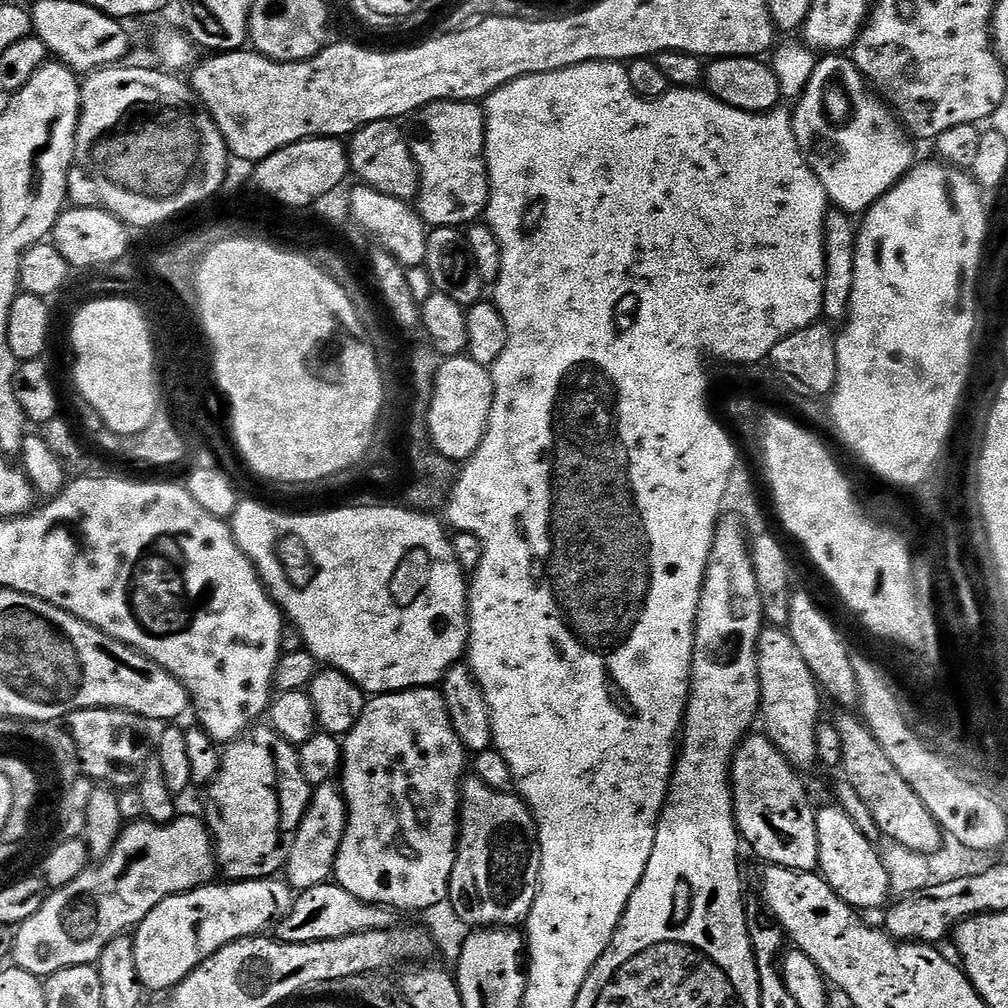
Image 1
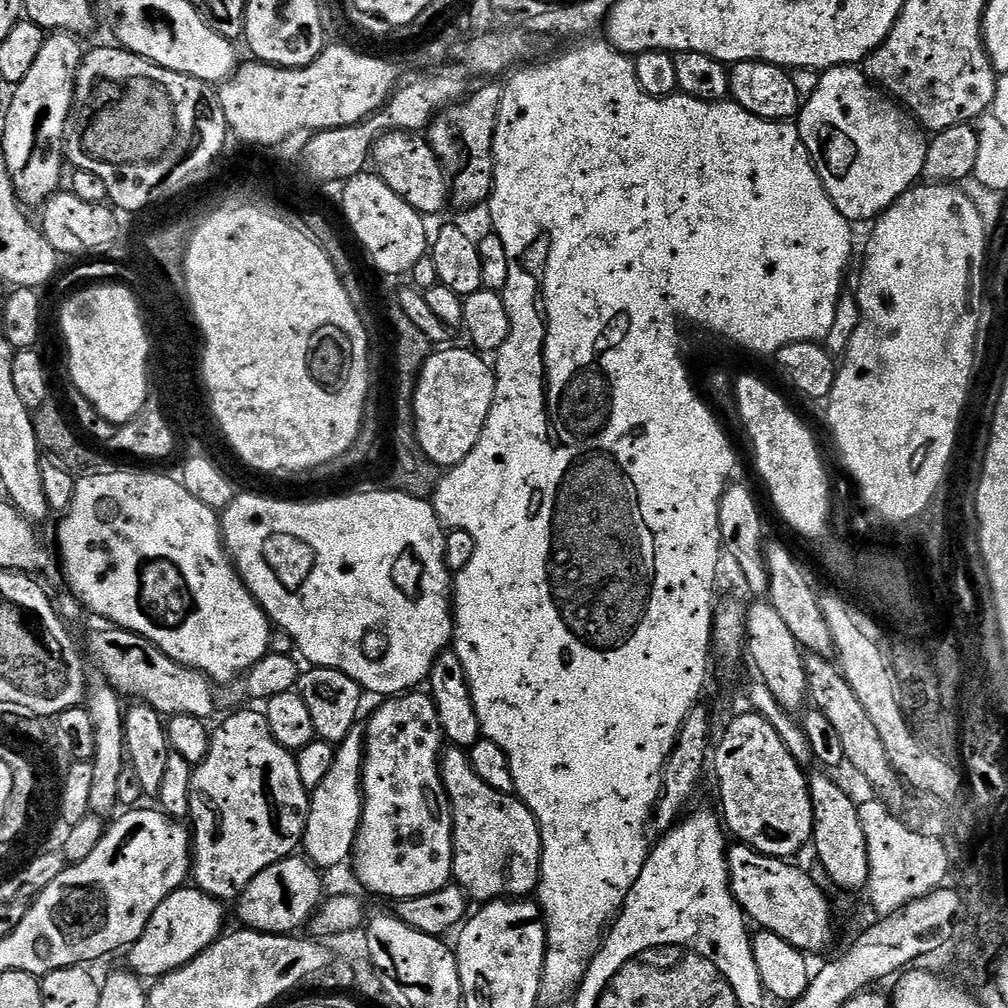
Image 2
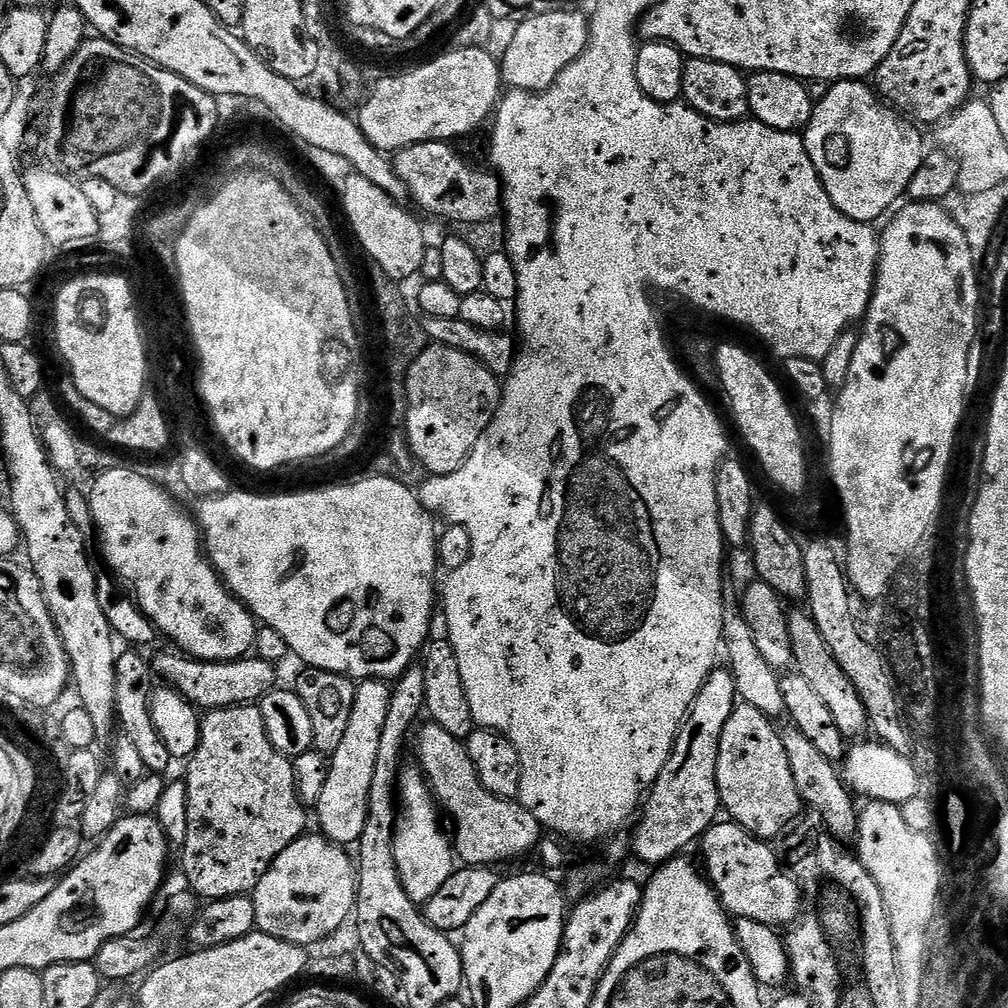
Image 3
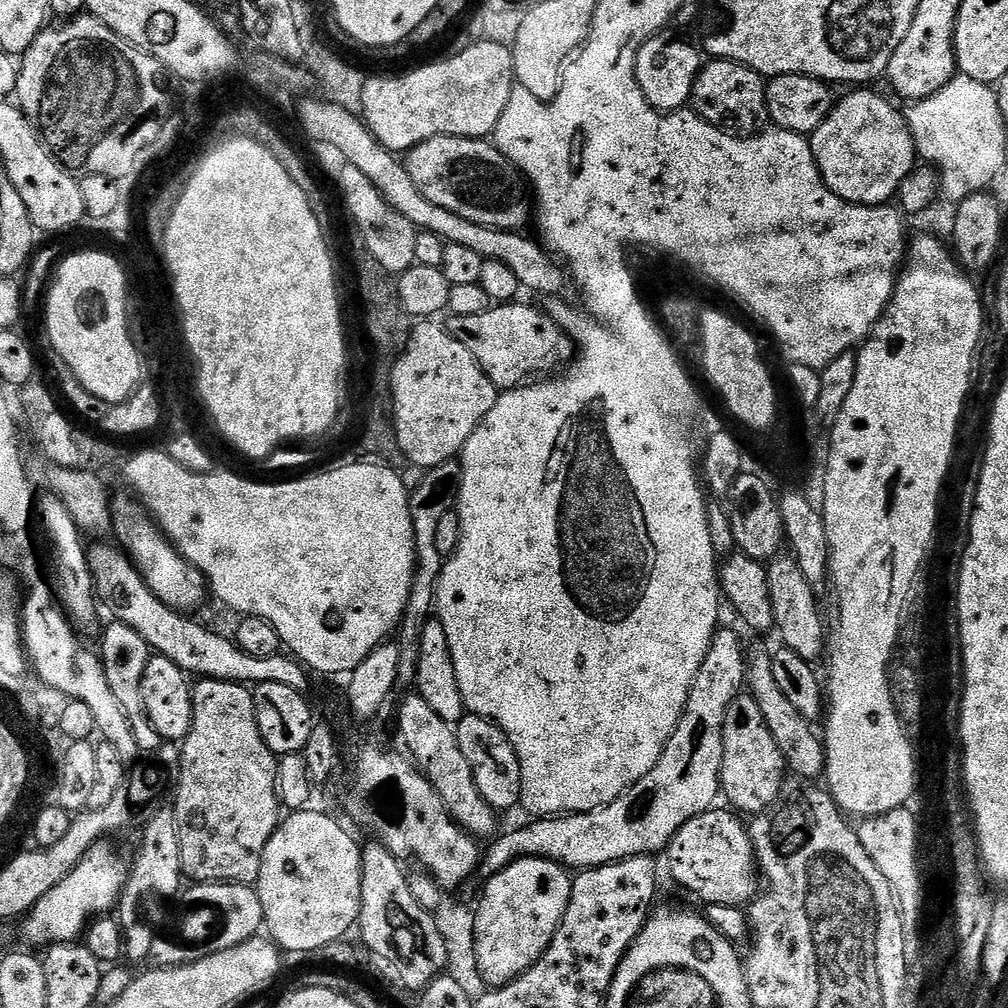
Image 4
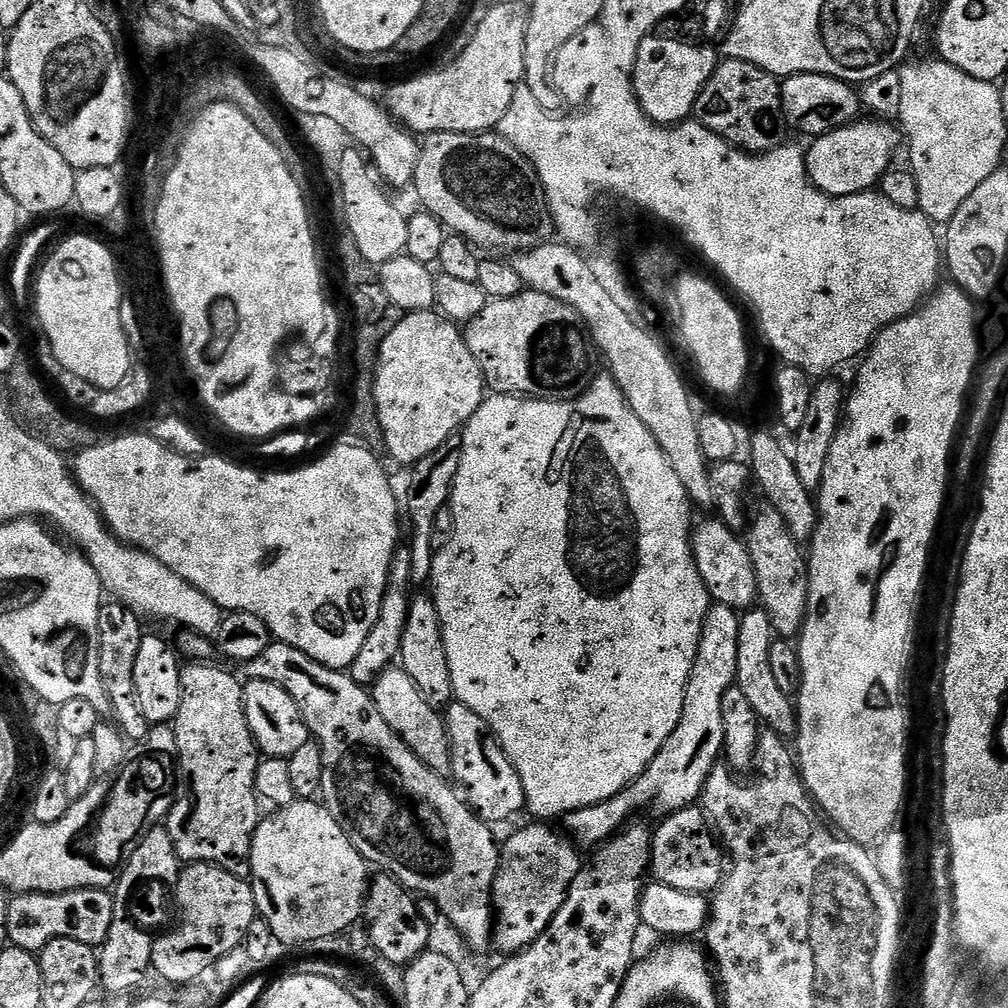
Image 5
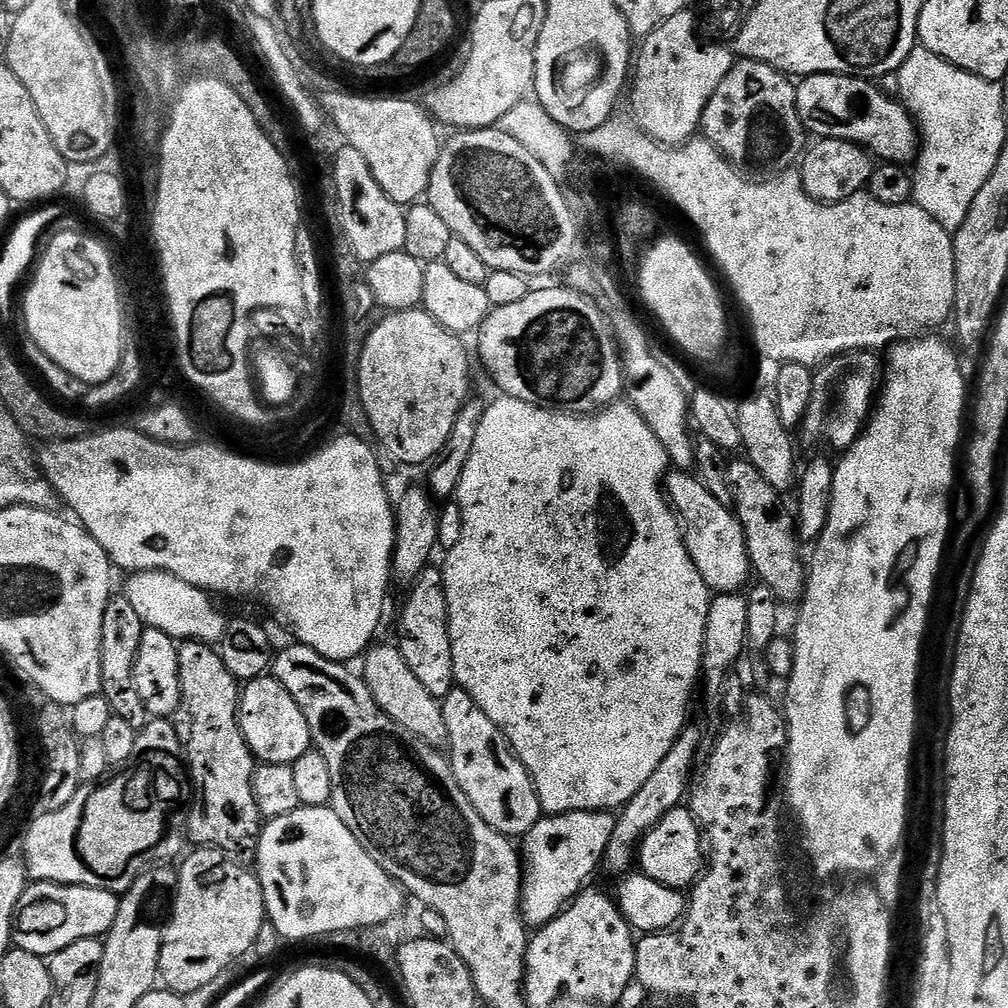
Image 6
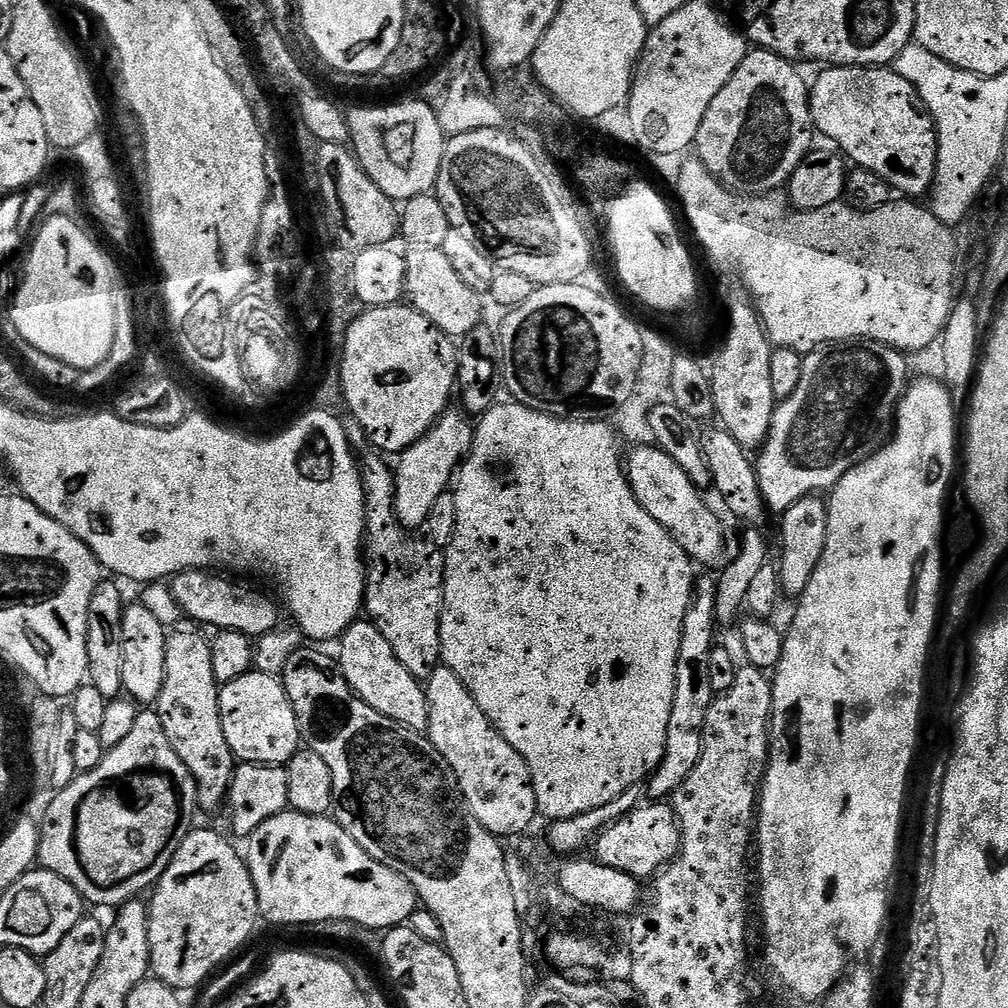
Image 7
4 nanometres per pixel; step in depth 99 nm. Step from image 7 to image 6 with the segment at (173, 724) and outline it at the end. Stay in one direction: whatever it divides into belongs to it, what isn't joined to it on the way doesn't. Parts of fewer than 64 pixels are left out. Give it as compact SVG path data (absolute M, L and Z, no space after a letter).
M185 640L179 645L179 649L180 704L176 708L174 723L190 777L187 839L191 843L193 840L193 845L196 846L216 848L229 858L251 857L256 851L256 842L262 831L262 817L252 793L252 775L256 773L258 761L240 733L238 701L241 689L230 670L226 670L219 651L213 645L199 644L197 640Z

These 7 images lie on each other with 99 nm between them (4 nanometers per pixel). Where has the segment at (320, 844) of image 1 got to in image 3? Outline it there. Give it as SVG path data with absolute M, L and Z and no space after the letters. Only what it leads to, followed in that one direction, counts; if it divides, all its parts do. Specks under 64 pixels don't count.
M362 680L356 684L354 704L350 710L350 722L338 750L331 753L328 760L326 782L316 800L314 811L320 819L319 831L325 840L341 846L355 845L363 832L368 816L368 790L374 776L375 762L378 759L379 738L382 737L383 723L386 722L390 707L392 689L382 680Z

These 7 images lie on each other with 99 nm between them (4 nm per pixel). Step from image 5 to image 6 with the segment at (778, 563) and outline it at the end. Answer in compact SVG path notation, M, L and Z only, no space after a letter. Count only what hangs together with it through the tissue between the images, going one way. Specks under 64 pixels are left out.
M739 458L723 469L726 496L734 505L734 511L746 538L748 560L759 583L772 591L777 601L799 601L804 594L806 564L800 561L801 541L798 539L796 522L791 511L784 509L781 493L758 474L747 458Z

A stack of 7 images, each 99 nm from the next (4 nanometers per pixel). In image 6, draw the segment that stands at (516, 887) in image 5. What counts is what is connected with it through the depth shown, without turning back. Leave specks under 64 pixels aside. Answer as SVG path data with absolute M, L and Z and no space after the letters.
M608 810L567 812L557 816L545 815L524 835L520 915L525 925L548 924L580 895L587 885L584 883L595 874L596 867L601 867L615 825L616 816Z

